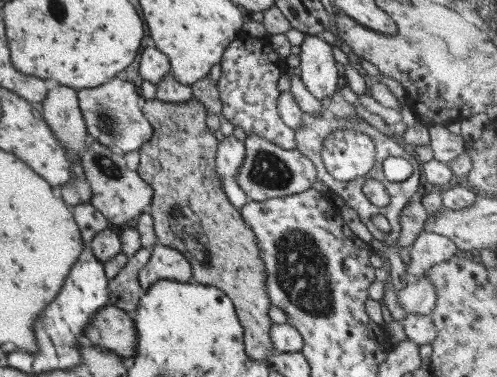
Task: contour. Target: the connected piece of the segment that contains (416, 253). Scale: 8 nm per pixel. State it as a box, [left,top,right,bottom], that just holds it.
[405,231,459,274]

